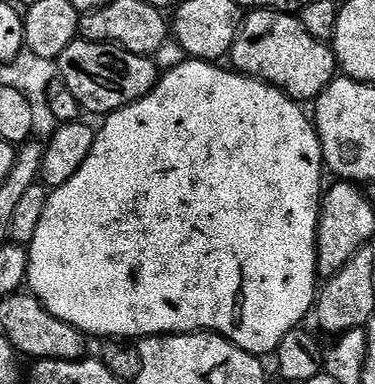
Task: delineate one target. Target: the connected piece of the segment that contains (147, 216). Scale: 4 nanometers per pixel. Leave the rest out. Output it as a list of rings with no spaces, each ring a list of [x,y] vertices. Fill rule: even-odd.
[[[187,58],[177,67],[166,69],[160,75],[155,88],[148,96],[133,102],[129,106],[118,108],[116,112],[110,113],[104,119],[107,121],[103,125],[98,125],[93,150],[89,150],[89,158],[85,158],[85,162],[81,162],[81,170],[77,170],[77,174],[73,174],[73,178],[69,178],[69,182],[65,182],[65,186],[54,189],[48,195],[45,214],[41,214],[37,234],[33,234],[29,245],[29,274],[27,275],[26,287],[32,296],[36,296],[43,303],[45,310],[49,310],[49,314],[53,314],[53,318],[61,318],[65,322],[69,322],[69,326],[73,326],[78,332],[84,333],[91,338],[94,338],[94,336],[103,336],[102,338],[146,338],[148,336],[186,334],[188,332],[210,332],[216,336],[224,336],[225,339],[231,340],[238,348],[245,350],[249,354],[267,358],[270,352],[272,355],[278,349],[281,338],[285,338],[285,334],[289,334],[294,328],[300,327],[304,323],[303,319],[312,315],[317,299],[317,283],[315,284],[315,280],[317,281],[319,276],[315,243],[319,233],[319,205],[325,191],[325,183],[323,184],[325,165],[319,135],[315,133],[312,117],[308,113],[307,116],[303,113],[304,105],[300,101],[292,100],[280,88],[266,84],[263,80],[255,80],[253,77],[245,76],[241,72],[219,67],[223,66],[215,62]]]

